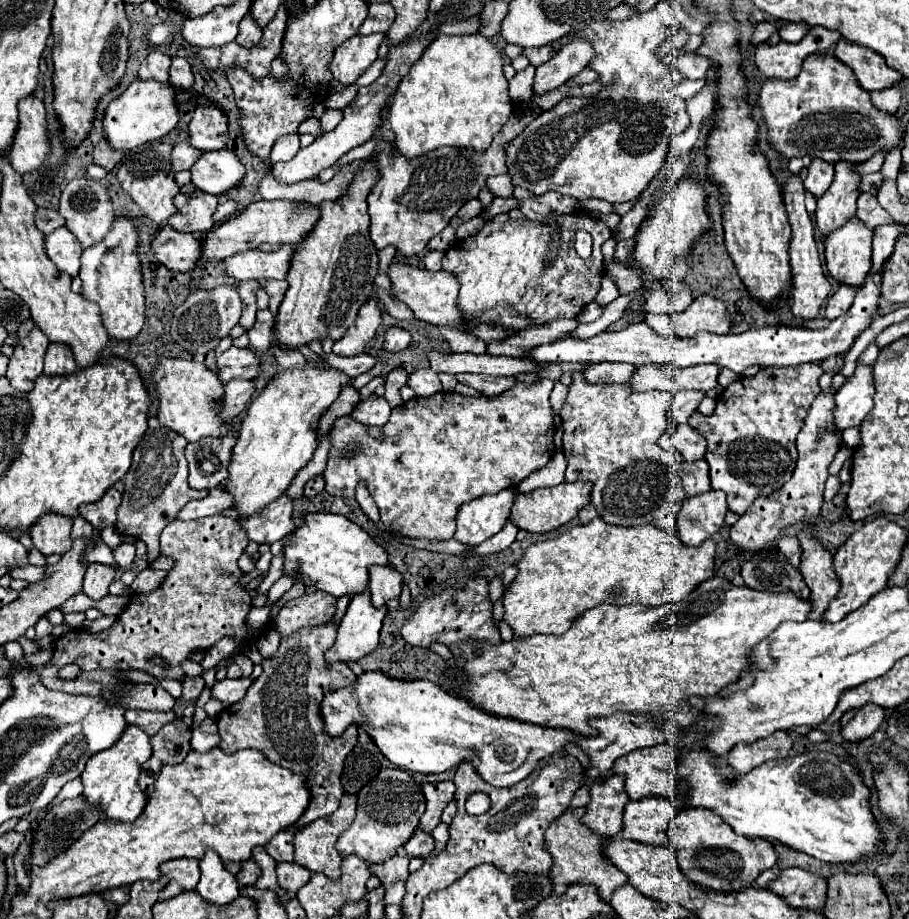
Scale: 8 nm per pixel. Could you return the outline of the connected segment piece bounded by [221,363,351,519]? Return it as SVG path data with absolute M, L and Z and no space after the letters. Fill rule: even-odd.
M307 363L305 369L277 373L257 395L241 423L229 465L229 477L221 485L233 497L231 511L237 511L239 519L261 513L267 505L277 501L297 471L309 463L319 445L319 417L337 399L341 385L345 383L351 383L345 373L331 369L329 365L317 367Z

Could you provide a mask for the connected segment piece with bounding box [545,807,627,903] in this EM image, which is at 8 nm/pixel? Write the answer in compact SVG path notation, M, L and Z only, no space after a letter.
M578 807L574 811L563 813L563 817L553 821L549 831L545 833L547 851L553 855L553 869L549 873L553 877L553 881L555 881L555 889L553 891L557 895L563 895L569 885L589 883L589 885L595 885L599 897L605 903L609 903L613 893L615 893L615 889L619 889L619 887L623 887L627 883L627 875L623 871L619 871L611 861L607 861L607 857L605 857L607 837L601 837L601 835L593 833L581 821L585 812L585 807Z

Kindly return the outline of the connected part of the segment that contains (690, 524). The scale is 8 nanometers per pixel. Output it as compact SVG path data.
M709 491L701 497L687 497L681 513L677 515L681 541L689 547L697 547L713 537L723 527L727 509L725 493L721 491Z

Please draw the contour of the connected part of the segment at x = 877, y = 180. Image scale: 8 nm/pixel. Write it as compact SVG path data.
M871 173L871 175L863 175L861 177L861 191L869 191L869 193L877 193L879 185L881 185L881 175L879 173Z

